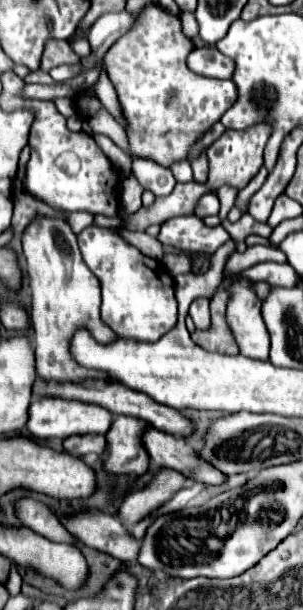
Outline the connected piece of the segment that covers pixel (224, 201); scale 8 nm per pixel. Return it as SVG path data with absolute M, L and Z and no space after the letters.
M221 186L221 188L217 190L217 196L219 196L219 200L221 200L221 212L218 214L221 220L227 218L227 212L229 212L231 206L235 204L237 194L239 194L239 190L233 188L233 186Z

